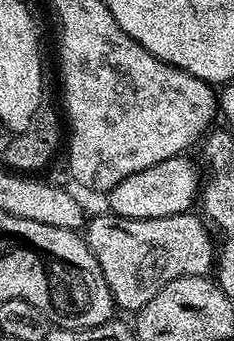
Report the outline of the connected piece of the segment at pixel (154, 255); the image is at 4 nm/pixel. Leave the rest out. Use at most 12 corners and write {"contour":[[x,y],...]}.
{"contour":[[104,212],[87,246],[120,311],[181,276],[208,277],[217,242],[195,212]]}

